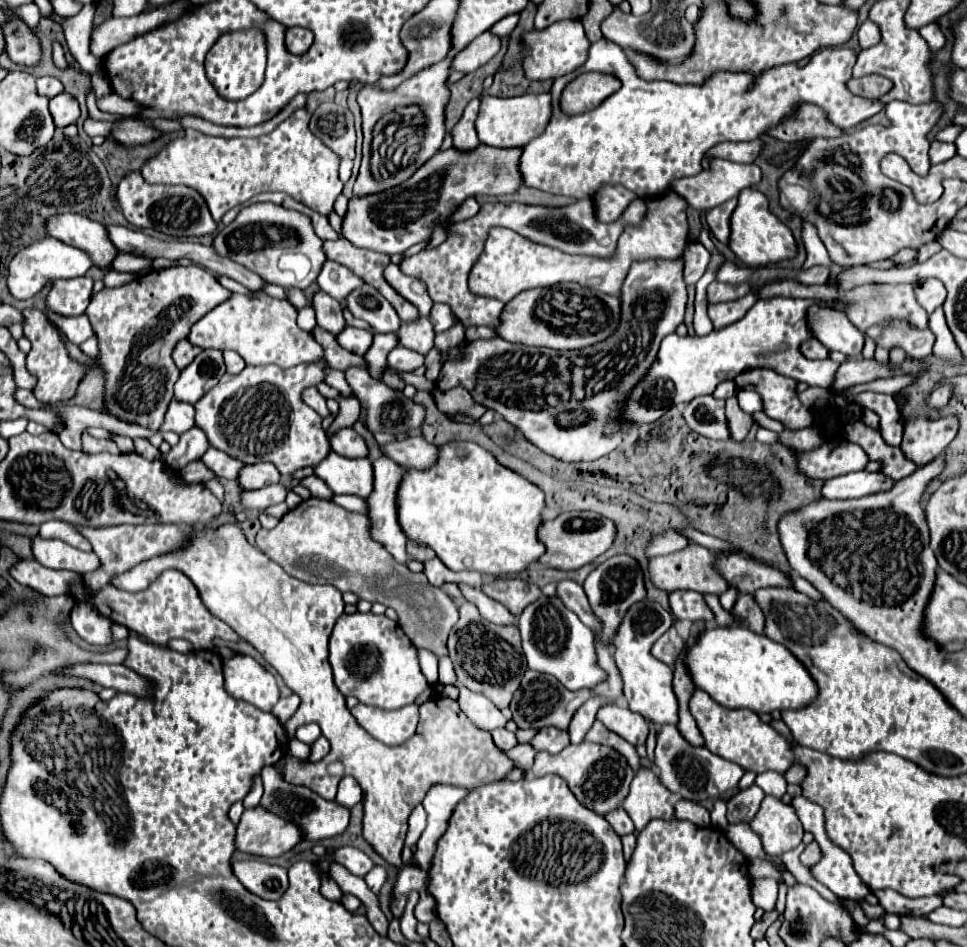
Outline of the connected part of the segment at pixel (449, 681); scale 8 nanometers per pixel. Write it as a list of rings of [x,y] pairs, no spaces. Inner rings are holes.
[[[448,658],[440,660],[440,684],[442,686],[458,686],[456,682],[456,674],[452,668],[452,662]]]

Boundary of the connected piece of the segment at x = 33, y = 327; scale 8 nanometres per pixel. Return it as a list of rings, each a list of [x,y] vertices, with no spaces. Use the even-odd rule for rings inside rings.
[[[28,308],[22,312],[22,316],[24,316],[26,338],[32,344],[32,350],[26,356],[26,370],[36,376],[36,386],[32,390],[34,396],[46,404],[72,400],[76,396],[78,384],[82,382],[88,366],[84,366],[84,364],[80,364],[68,356],[68,350],[66,350],[60,334],[58,334],[58,330],[48,322],[46,312],[36,310],[36,308]]]

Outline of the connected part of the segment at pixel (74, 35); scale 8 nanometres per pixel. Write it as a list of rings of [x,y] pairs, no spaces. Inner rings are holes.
[[[88,4],[76,16],[58,20],[58,24],[64,30],[64,38],[66,38],[66,44],[72,52],[72,56],[90,74],[96,74],[100,70],[100,60],[92,58],[92,54],[88,54],[88,42],[90,42],[94,12],[96,12],[96,6]]]

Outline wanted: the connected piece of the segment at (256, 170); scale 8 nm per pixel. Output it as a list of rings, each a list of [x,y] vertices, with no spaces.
[[[300,108],[272,134],[260,138],[214,138],[188,128],[184,138],[168,144],[142,168],[142,178],[148,184],[184,184],[198,190],[218,224],[228,210],[260,192],[286,192],[326,216],[342,192],[338,158],[310,132],[308,122],[310,114]]]

